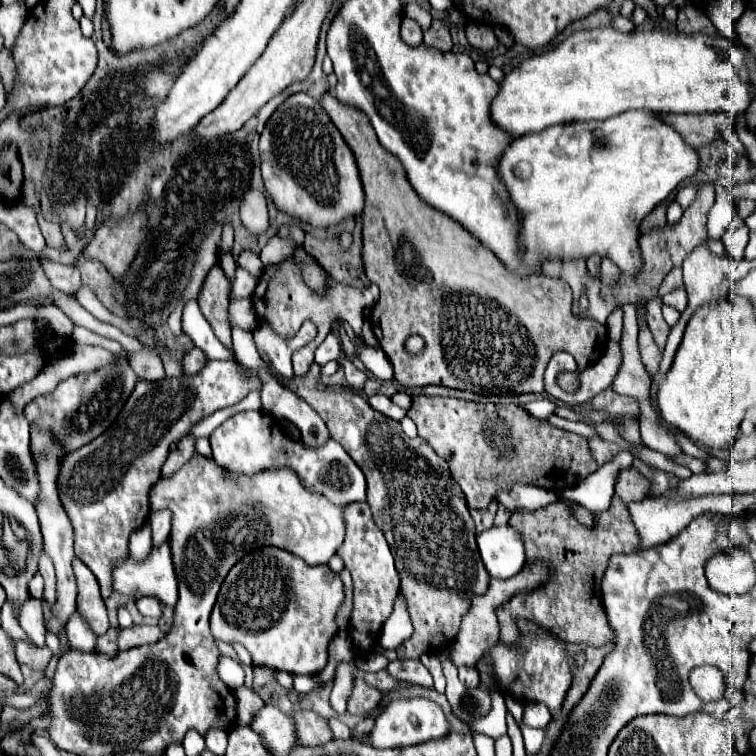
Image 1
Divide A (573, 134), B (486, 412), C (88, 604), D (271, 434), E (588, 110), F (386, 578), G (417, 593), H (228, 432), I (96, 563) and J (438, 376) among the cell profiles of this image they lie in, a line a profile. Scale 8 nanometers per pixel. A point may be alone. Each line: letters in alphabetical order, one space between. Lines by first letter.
A
B
C
D H
E
F
G
I
J

